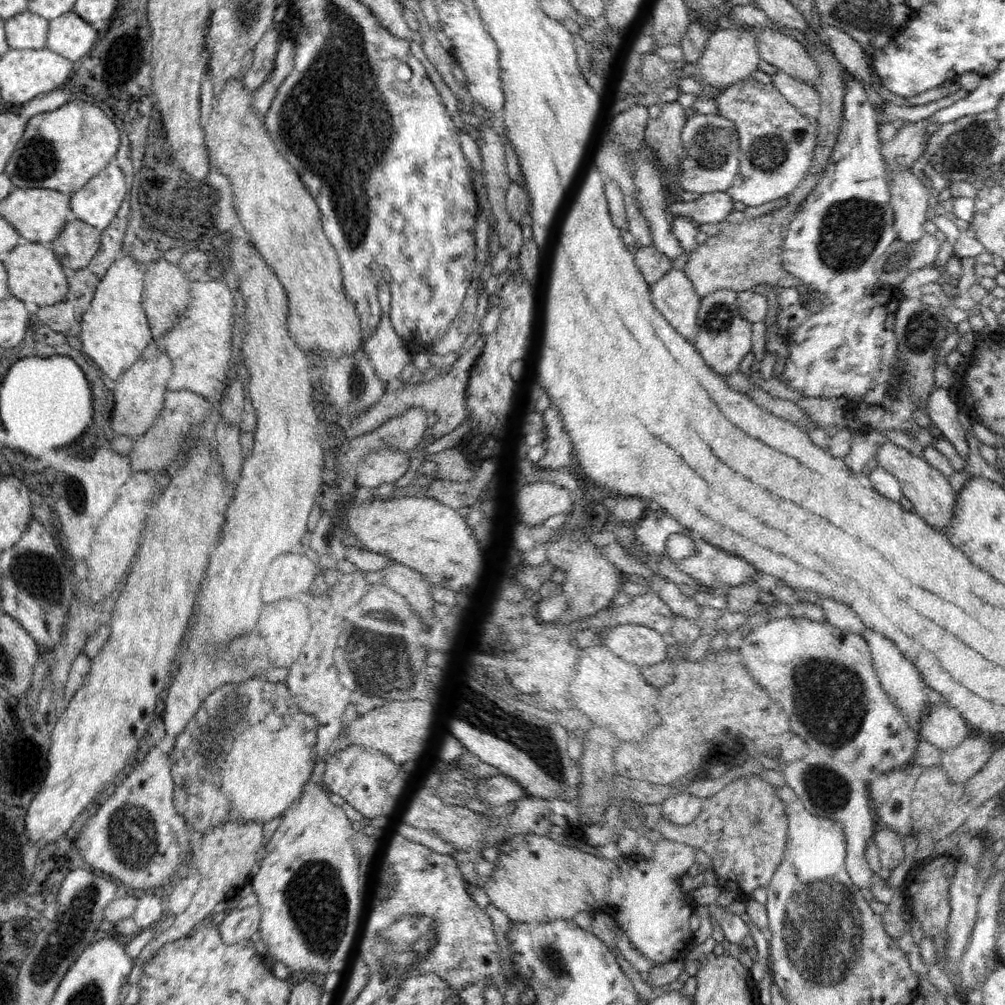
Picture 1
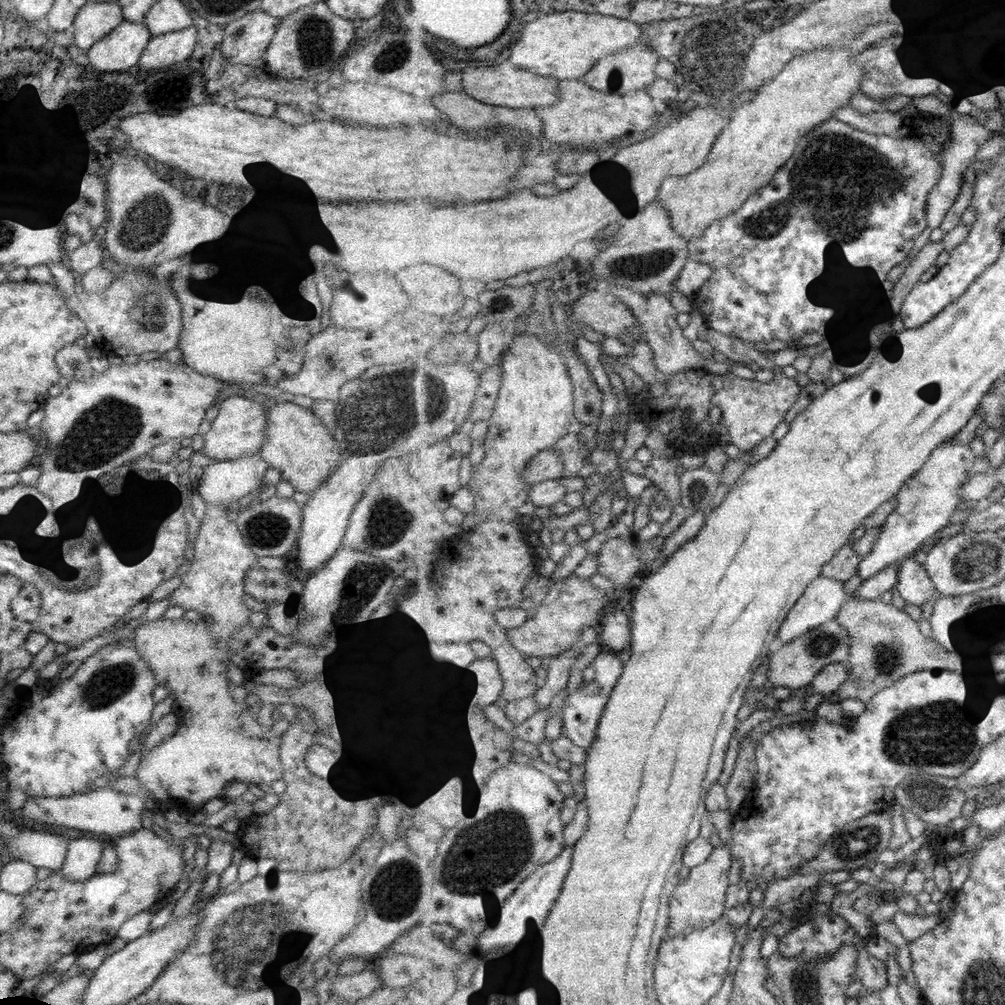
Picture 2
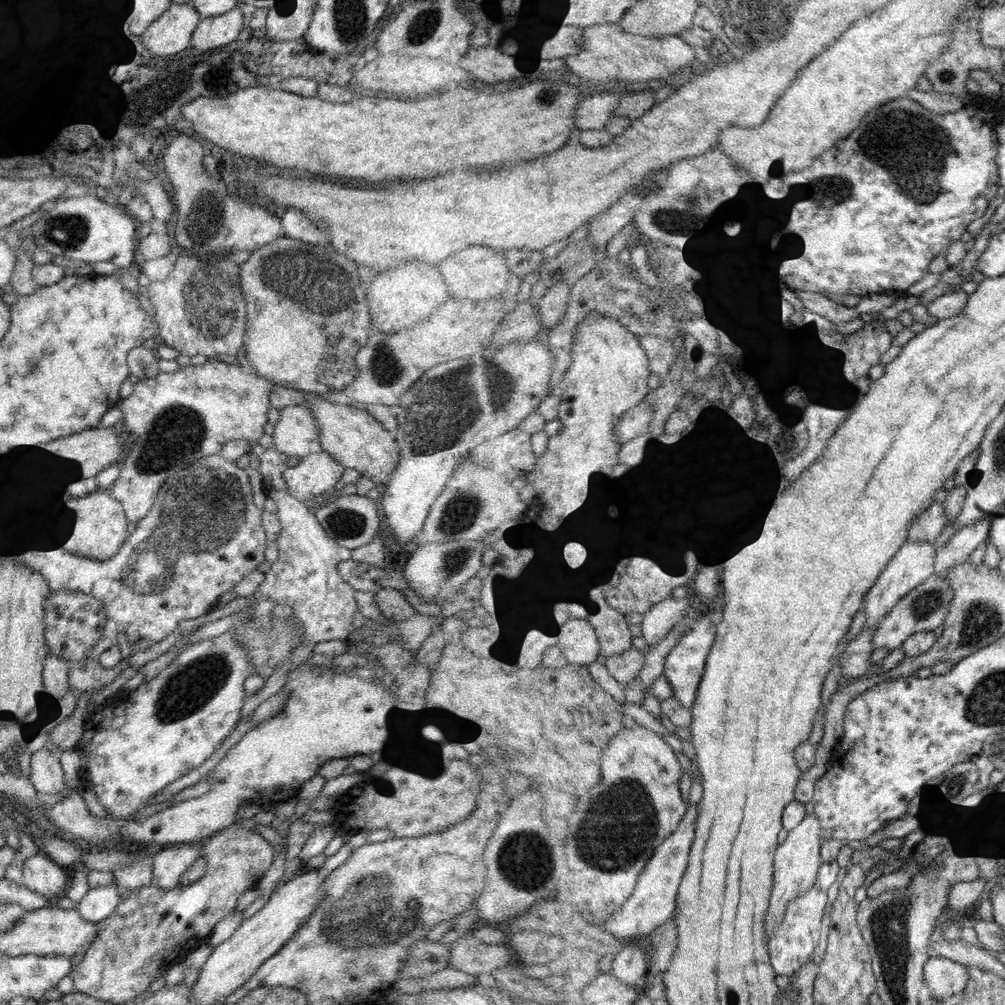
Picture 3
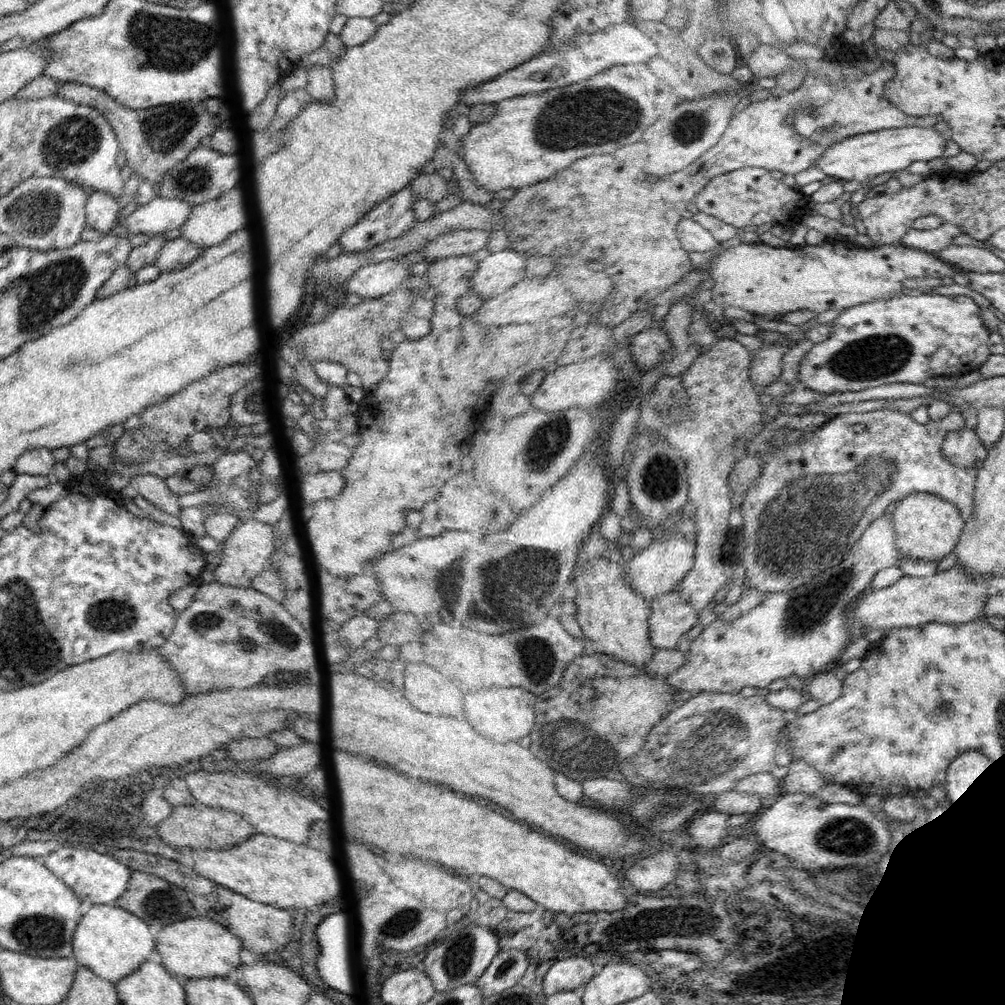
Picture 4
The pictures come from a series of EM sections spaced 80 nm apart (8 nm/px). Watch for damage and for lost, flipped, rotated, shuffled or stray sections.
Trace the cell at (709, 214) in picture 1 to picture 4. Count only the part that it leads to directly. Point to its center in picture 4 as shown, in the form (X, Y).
(102, 213)

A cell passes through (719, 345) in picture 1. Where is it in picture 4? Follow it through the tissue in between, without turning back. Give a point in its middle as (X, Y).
(201, 174)

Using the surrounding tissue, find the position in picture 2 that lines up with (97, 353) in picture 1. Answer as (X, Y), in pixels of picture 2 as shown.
(532, 38)

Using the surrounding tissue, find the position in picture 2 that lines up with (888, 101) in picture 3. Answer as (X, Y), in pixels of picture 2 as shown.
(825, 126)

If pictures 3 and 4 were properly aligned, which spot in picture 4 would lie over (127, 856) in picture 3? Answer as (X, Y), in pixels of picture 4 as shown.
(972, 261)

